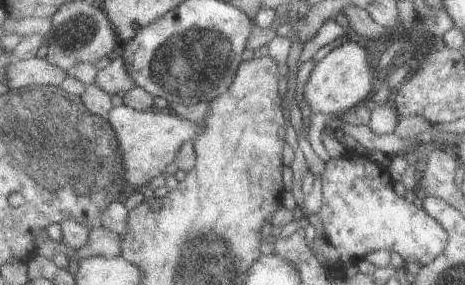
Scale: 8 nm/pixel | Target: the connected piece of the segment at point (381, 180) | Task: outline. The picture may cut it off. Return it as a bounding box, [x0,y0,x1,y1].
[318,151,449,267]

